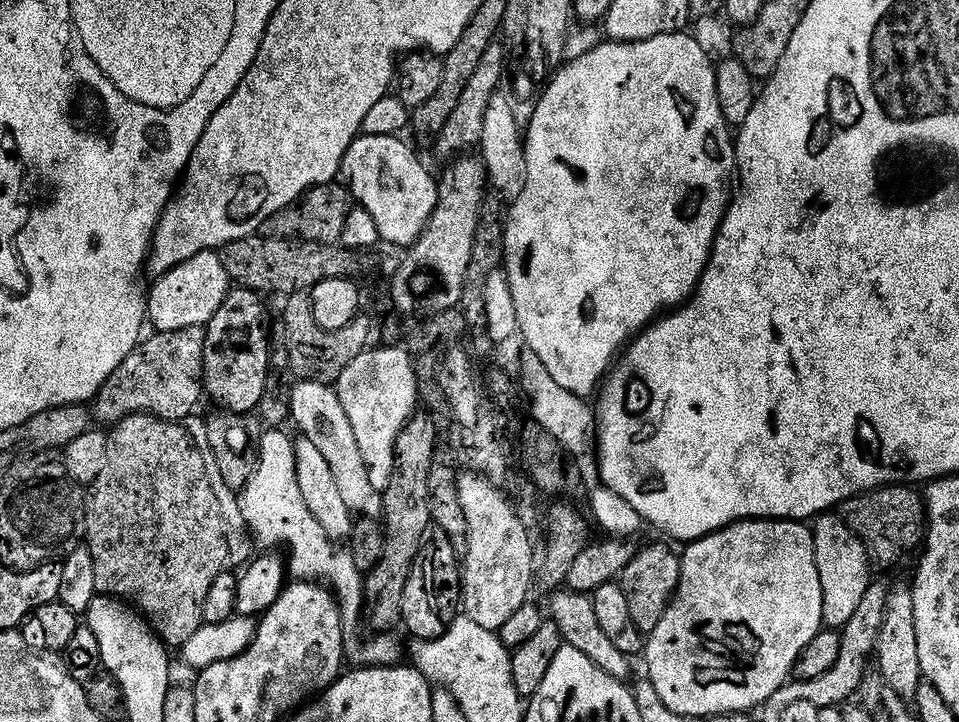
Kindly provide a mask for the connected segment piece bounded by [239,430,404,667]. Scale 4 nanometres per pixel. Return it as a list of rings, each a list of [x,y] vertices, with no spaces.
[[[268,430],[265,431],[260,439],[260,449],[259,449],[259,458],[258,458],[258,466],[255,471],[255,474],[253,474],[253,477],[251,478],[250,482],[247,484],[245,489],[243,489],[240,492],[240,513],[241,513],[241,519],[243,520],[243,523],[247,526],[247,529],[249,530],[249,533],[253,536],[253,539],[255,540],[255,543],[260,547],[260,545],[264,546],[263,549],[266,550],[274,550],[277,549],[276,546],[286,546],[288,549],[290,549],[290,558],[288,556],[288,572],[289,575],[298,582],[305,582],[305,583],[322,583],[323,585],[329,586],[332,589],[333,595],[337,599],[337,604],[340,606],[340,618],[343,622],[343,632],[345,639],[348,639],[350,641],[347,641],[345,643],[345,651],[347,654],[347,657],[352,661],[352,659],[356,662],[357,665],[363,666],[363,667],[395,667],[401,660],[399,660],[400,656],[403,657],[404,654],[404,648],[403,645],[399,644],[399,642],[392,636],[393,633],[387,632],[387,633],[381,633],[378,635],[375,635],[374,637],[371,637],[372,640],[368,642],[362,642],[360,640],[354,640],[352,641],[352,636],[357,632],[358,630],[358,620],[363,617],[364,611],[363,611],[363,604],[364,604],[364,581],[365,581],[365,575],[358,570],[358,566],[355,565],[354,556],[351,552],[351,549],[344,548],[344,550],[340,551],[338,554],[336,552],[336,548],[334,546],[335,541],[326,534],[326,530],[322,529],[322,524],[318,522],[317,518],[314,517],[314,514],[310,513],[310,508],[306,506],[306,500],[302,495],[302,490],[299,489],[298,480],[297,480],[297,458],[296,458],[296,448],[295,448],[295,441],[293,440],[293,437],[289,437],[288,435],[283,433],[282,430]]]

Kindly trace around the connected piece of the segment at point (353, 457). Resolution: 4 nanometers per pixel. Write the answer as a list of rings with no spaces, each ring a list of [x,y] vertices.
[[[313,380],[293,383],[290,420],[293,425],[296,423],[300,427],[299,435],[314,442],[322,458],[326,458],[326,463],[338,481],[338,491],[349,510],[364,518],[379,517],[384,511],[383,495],[370,486],[370,470],[366,470],[362,450],[358,450],[358,438],[354,438],[354,426],[350,426],[350,418],[346,418],[346,410],[342,407],[335,387]]]

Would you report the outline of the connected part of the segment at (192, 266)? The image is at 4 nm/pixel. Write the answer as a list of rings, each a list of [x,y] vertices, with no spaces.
[[[203,252],[190,262],[182,262],[182,266],[174,266],[165,276],[159,277],[156,284],[147,289],[147,319],[156,332],[173,332],[186,330],[190,326],[204,328],[218,314],[224,299],[230,291],[230,281],[226,274],[226,266],[222,266],[216,252]]]

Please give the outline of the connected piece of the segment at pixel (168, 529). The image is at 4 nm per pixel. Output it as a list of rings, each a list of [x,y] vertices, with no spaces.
[[[141,414],[138,416],[128,416],[125,420],[117,423],[108,436],[108,449],[106,450],[106,466],[102,474],[98,474],[96,481],[90,485],[90,495],[87,497],[88,523],[86,525],[86,547],[92,552],[94,568],[97,570],[97,593],[116,597],[130,604],[143,616],[153,631],[163,640],[169,649],[183,649],[194,634],[204,623],[202,606],[206,606],[206,594],[210,594],[210,586],[214,586],[214,578],[218,578],[229,567],[228,558],[228,537],[229,529],[222,510],[218,506],[218,498],[214,494],[214,486],[210,486],[208,477],[209,461],[204,460],[198,445],[192,441],[190,433],[184,429],[183,423],[172,423],[160,420],[151,414]]]

